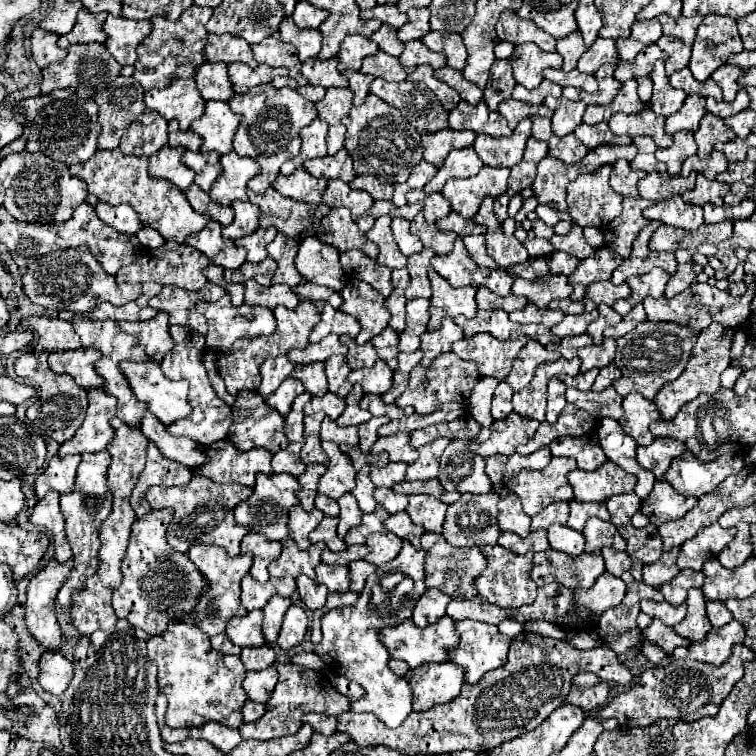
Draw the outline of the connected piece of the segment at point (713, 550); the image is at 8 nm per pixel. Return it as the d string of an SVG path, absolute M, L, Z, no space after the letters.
M720 524L706 526L704 530L700 530L700 534L696 534L696 538L690 538L680 548L678 562L676 562L678 568L702 570L702 564L708 558L716 558L722 552L722 548L734 538L734 534L736 534L736 528L722 528Z

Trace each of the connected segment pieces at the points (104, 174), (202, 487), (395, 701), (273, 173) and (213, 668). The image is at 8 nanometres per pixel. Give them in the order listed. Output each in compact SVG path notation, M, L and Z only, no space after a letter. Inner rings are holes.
M98 150L88 162L72 164L70 174L86 182L88 192L94 194L98 200L104 200L108 204L130 204L138 212L142 224L158 230L166 240L182 244L186 236L200 232L210 220L208 216L200 216L192 210L190 202L184 198L184 190L172 186L172 182L168 180L152 178L148 174L148 158L126 156L120 150Z
M192 476L192 480L180 488L168 486L152 486L144 492L152 510L172 508L174 520L168 528L168 542L178 552L188 552L194 544L210 544L220 546L228 554L240 554L240 542L248 534L246 526L236 526L234 522L234 508L240 500L246 500L252 494L252 488L244 488L240 484L216 484L202 476Z
M404 542L400 554L398 554L392 562L386 562L384 566L376 568L374 574L368 576L368 582L366 582L364 590L360 592L360 598L358 598L358 602L356 602L354 606L336 608L336 610L330 610L328 614L322 616L322 634L324 634L324 638L322 638L322 642L320 642L318 646L314 646L314 652L316 652L336 674L346 676L348 680L360 684L360 686L366 690L360 700L352 702L350 712L356 712L356 714L358 714L358 712L370 712L370 714L374 714L376 718L380 718L380 720L382 720L386 726L390 726L390 728L398 728L398 726L404 722L404 718L412 712L412 688L410 688L410 684L406 682L406 678L392 674L392 670L388 668L388 658L390 658L390 654L388 654L386 646L384 646L382 640L380 640L380 630L382 630L382 628L388 628L388 626L396 626L396 624L400 624L400 622L404 622L404 620L408 620L408 618L412 616L412 610L414 610L416 602L420 600L420 594L424 594L424 590L426 590L426 586L424 586L424 558L426 558L426 554L424 554L422 548L416 550L410 542ZM404 578L410 578L410 580L412 580L412 588L410 588L408 592L406 592L406 588L404 588L404 584L402 584Z
M260 84L252 88L248 94L236 94L228 104L236 114L242 116L240 126L234 134L236 154L254 158L262 166L262 172L256 178L252 178L252 182L248 182L248 188L256 194L264 194L278 178L280 166L286 160L296 158L296 154L300 152L300 130L314 122L316 108L296 90L276 90L272 84Z
M172 622L162 634L148 638L148 656L158 666L158 688L168 698L166 724L170 728L192 728L202 726L210 720L230 728L238 728L242 724L242 706L248 700L246 692L242 690L242 680L246 676L244 664L240 662L238 656L216 652L210 646L208 634L196 630L196 626L190 626L188 622Z

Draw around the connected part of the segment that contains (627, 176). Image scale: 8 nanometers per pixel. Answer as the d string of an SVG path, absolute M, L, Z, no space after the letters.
M618 160L612 166L612 176L610 176L610 186L620 194L620 196L632 196L640 198L638 194L638 180L644 176L644 172L634 172L628 164L628 160Z

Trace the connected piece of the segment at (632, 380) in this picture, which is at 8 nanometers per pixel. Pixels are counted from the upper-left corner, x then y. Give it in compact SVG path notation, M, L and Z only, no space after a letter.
M642 322L640 326L636 326L632 332L616 338L618 342L618 350L616 350L616 358L614 364L620 366L622 376L614 382L614 388L620 396L638 392L648 400L654 400L656 392L676 380L682 372L684 366L690 358L690 350L696 344L698 334L690 328L690 326L680 326L680 324L672 324L672 322Z

